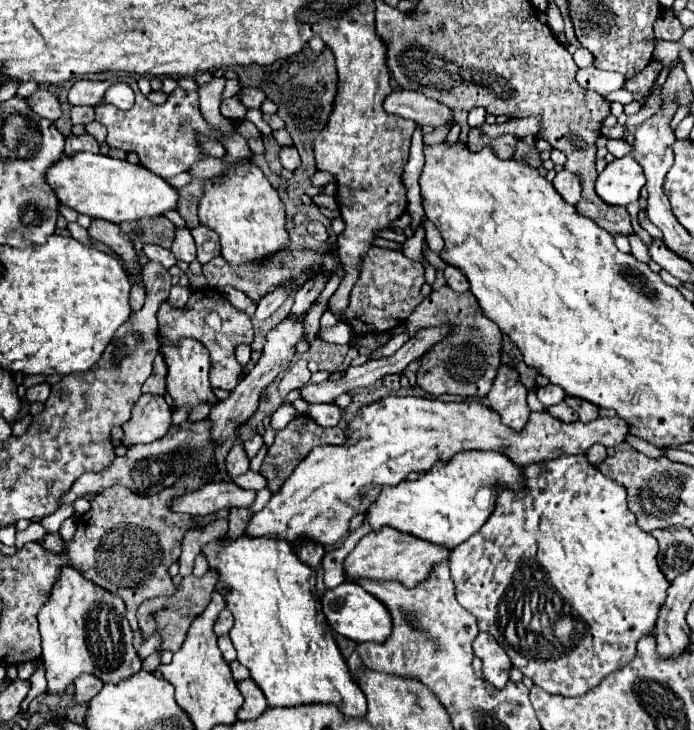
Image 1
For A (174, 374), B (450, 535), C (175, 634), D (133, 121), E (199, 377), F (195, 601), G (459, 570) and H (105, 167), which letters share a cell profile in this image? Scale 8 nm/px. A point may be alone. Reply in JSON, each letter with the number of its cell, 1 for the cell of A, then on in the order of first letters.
{"A":1,"B":2,"C":3,"D":4,"E":1,"F":3,"G":5,"H":6}

